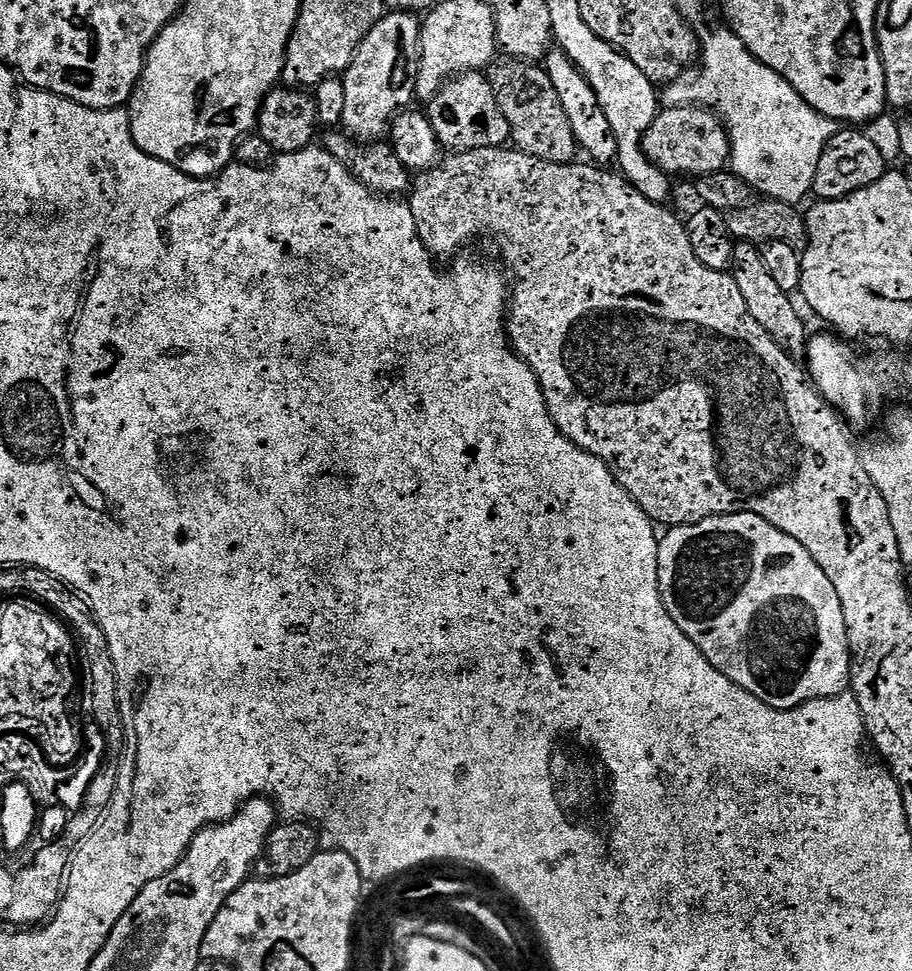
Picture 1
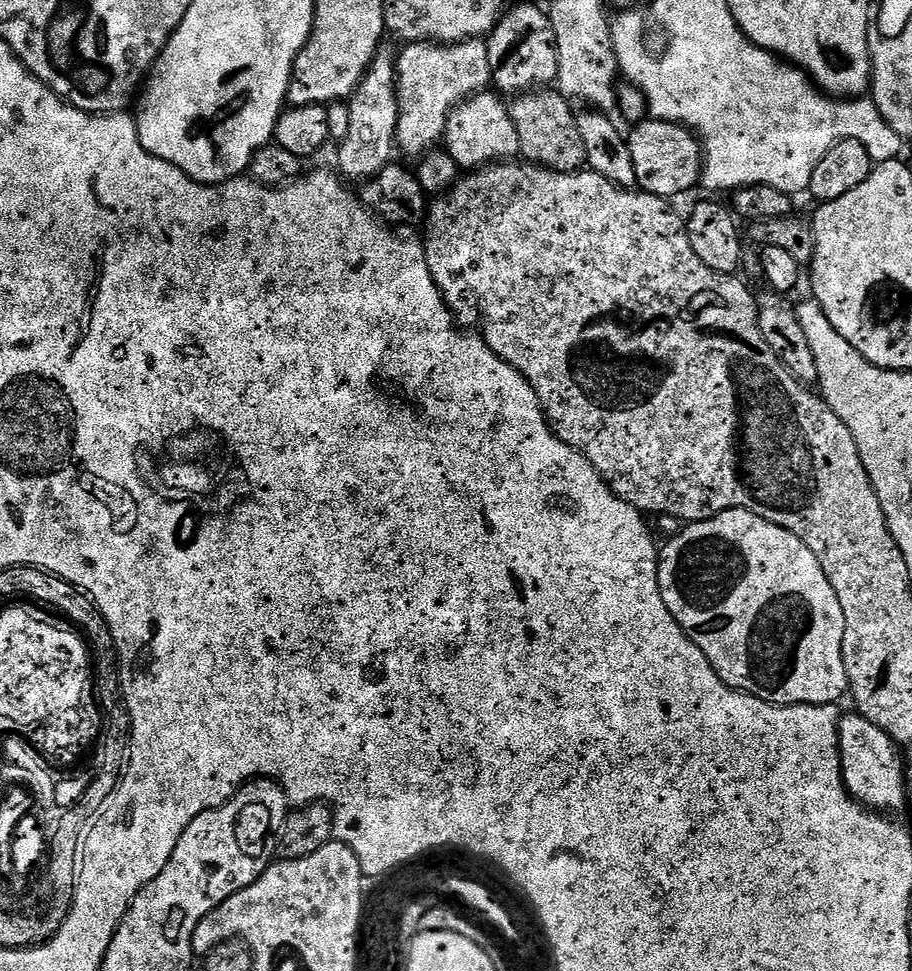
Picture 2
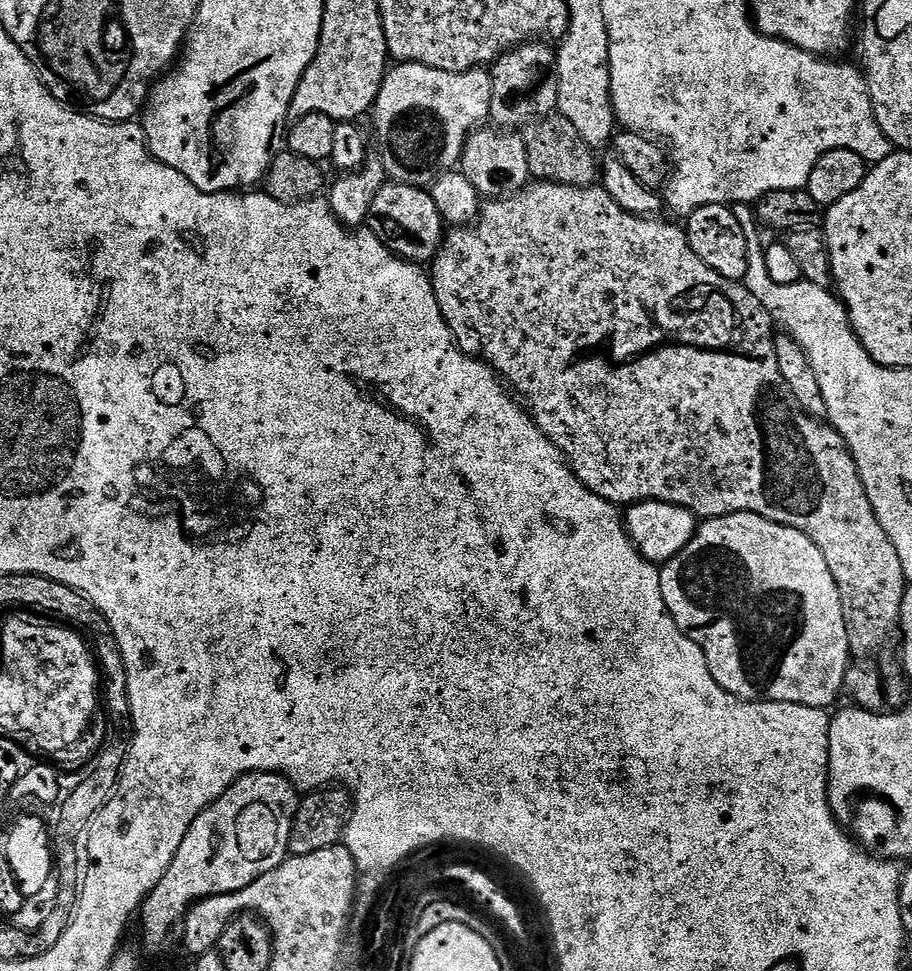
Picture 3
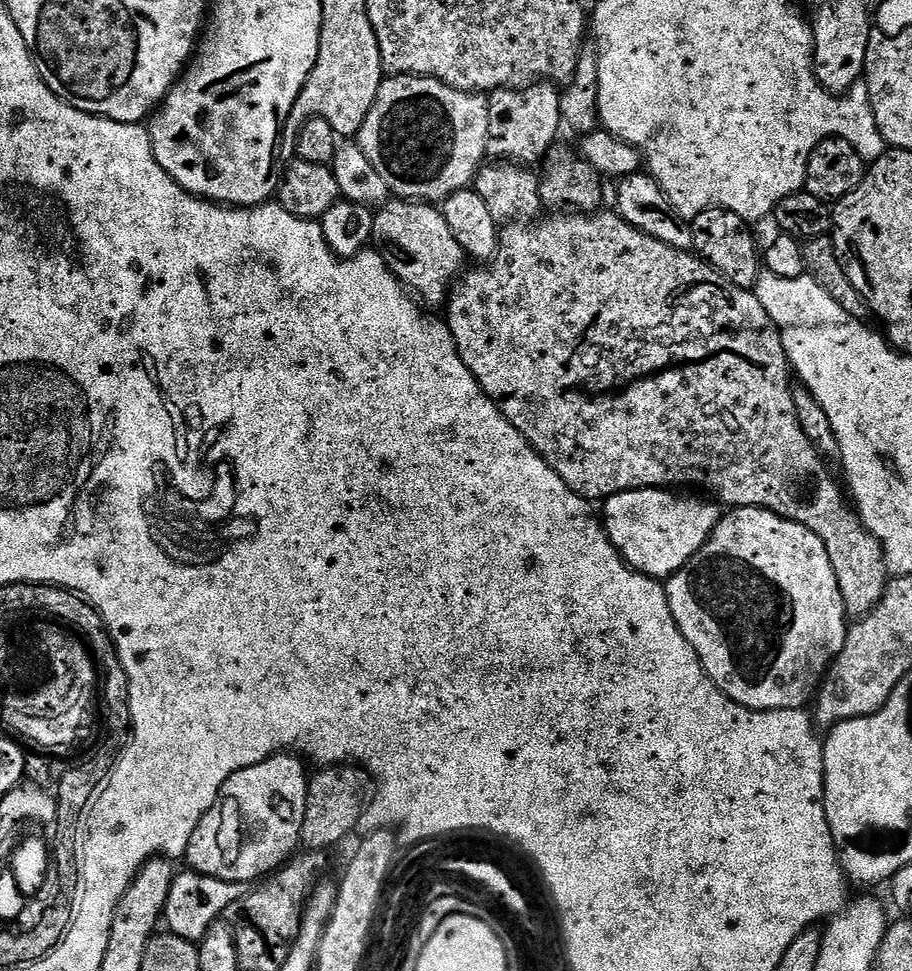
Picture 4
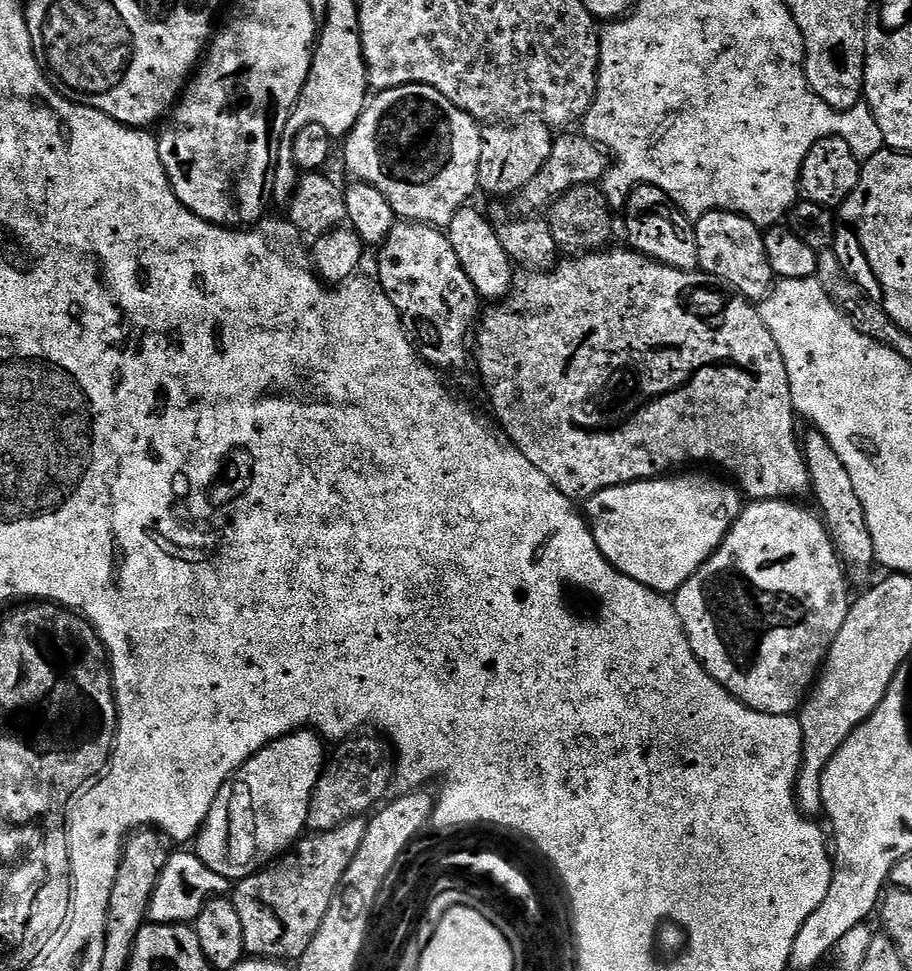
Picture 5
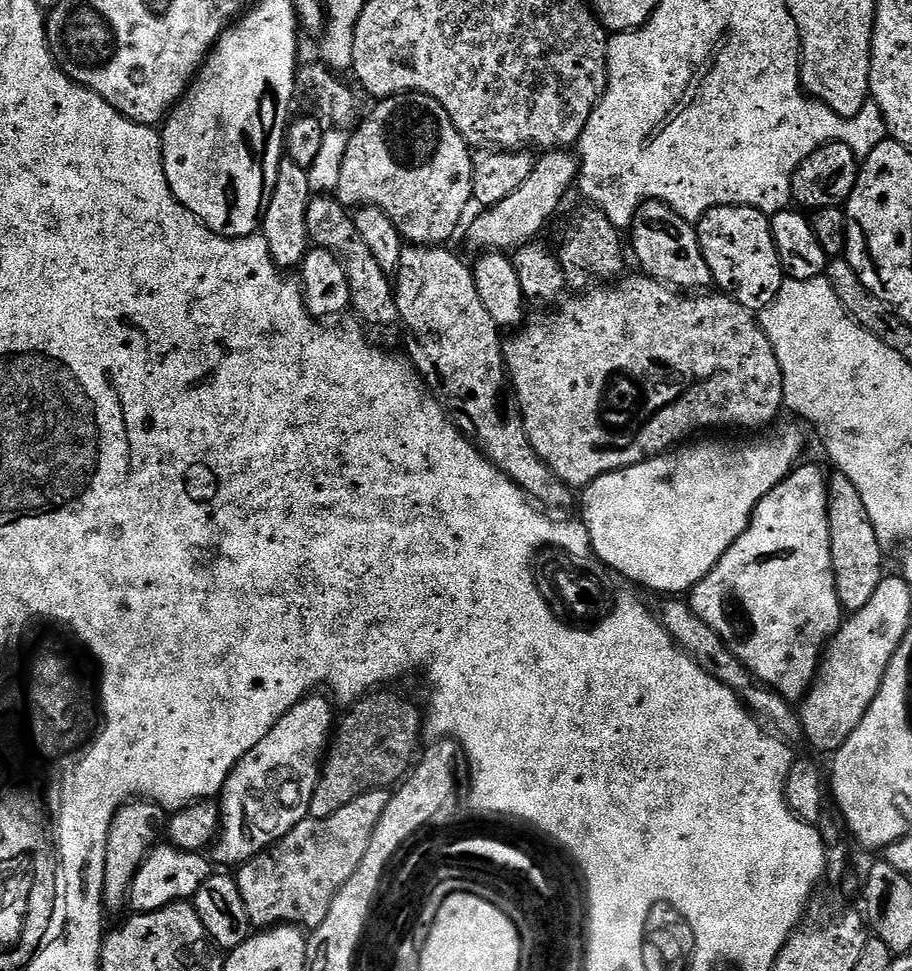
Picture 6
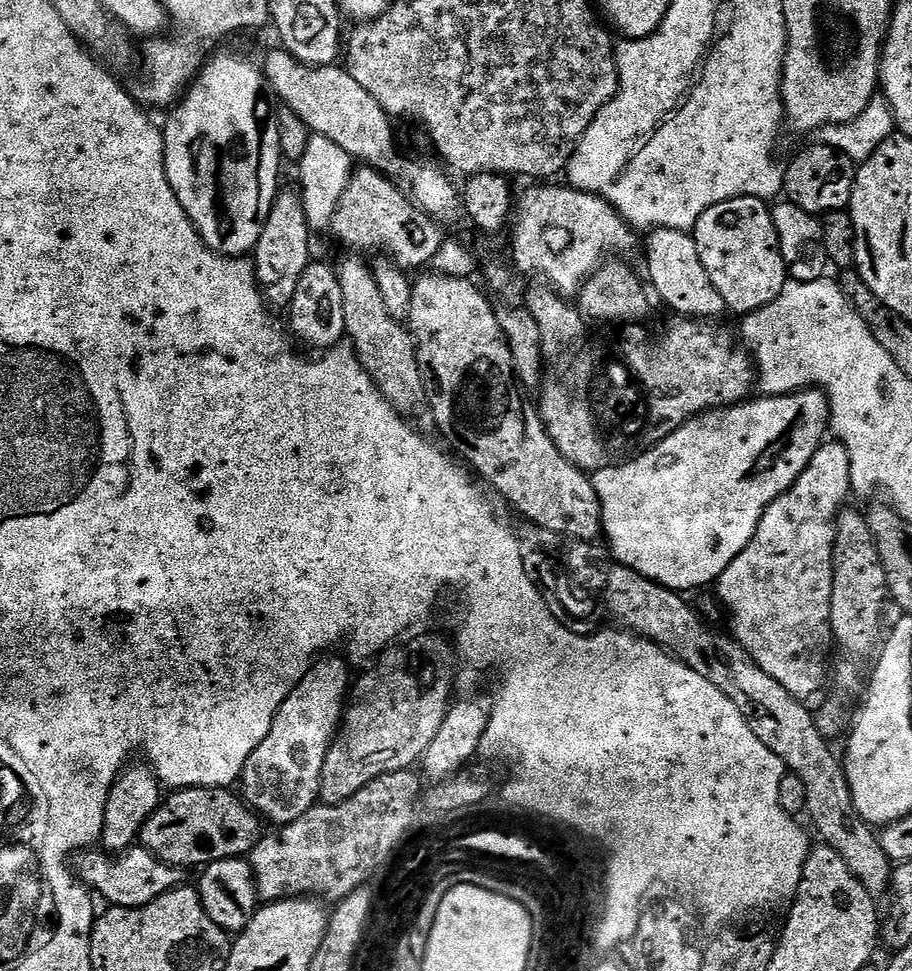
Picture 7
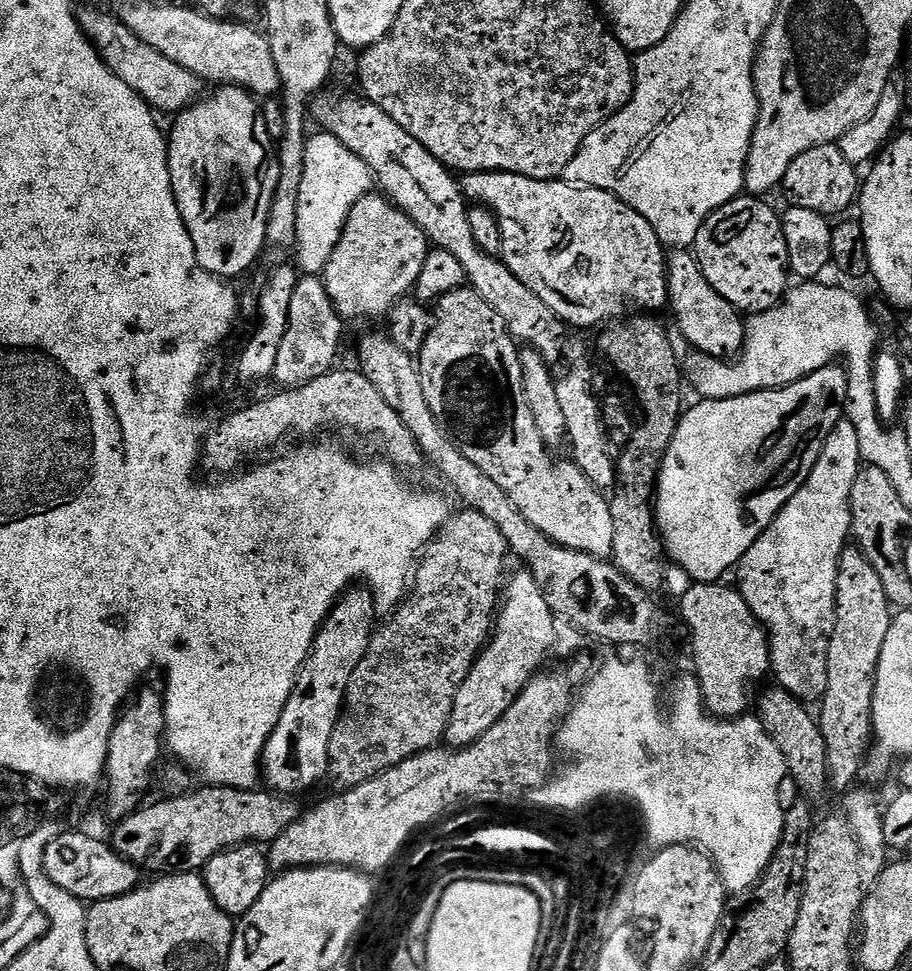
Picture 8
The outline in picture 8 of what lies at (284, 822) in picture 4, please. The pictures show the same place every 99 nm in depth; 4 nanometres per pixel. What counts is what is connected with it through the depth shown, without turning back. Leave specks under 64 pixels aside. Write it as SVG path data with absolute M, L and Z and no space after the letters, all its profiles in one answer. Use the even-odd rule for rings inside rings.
M364 586L353 587L332 609L324 627L316 636L316 641L312 643L308 659L300 667L300 672L296 676L296 685L292 688L292 696L278 718L278 726L274 726L264 747L262 780L271 791L296 798L301 795L299 792L310 791L320 779L328 776L330 738L334 734L334 726L338 722L340 711L344 708L346 690L350 686L350 674L354 674L358 662L362 662L370 646L374 631L372 619L377 619L377 616L372 594Z

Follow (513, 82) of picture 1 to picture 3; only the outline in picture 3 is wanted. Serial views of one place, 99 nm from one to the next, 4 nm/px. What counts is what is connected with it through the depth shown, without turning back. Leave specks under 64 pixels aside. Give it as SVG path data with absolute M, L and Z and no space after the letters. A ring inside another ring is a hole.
M553 114L536 121L523 133L523 137L530 162L530 177L533 181L578 188L591 188L597 183L597 153L583 141L573 123L568 122L563 116Z

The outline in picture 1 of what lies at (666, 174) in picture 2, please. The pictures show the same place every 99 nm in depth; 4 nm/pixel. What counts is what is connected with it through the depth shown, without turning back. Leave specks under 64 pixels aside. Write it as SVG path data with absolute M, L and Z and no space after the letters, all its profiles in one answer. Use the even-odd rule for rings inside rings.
M699 106L665 107L660 110L646 130L643 148L646 158L672 178L713 176L716 172L725 171L732 154L723 120L711 108Z

